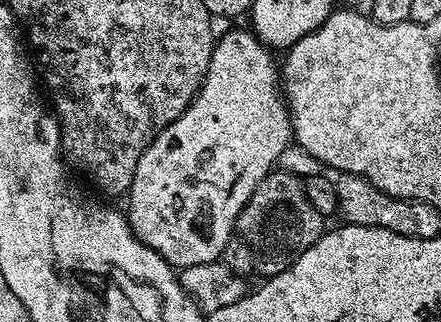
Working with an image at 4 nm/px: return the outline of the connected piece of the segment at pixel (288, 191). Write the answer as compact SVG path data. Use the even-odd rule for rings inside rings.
M274 171L263 178L259 187L255 187L251 199L247 199L237 220L236 232L248 241L256 272L261 272L260 276L268 279L291 267L291 263L295 263L295 259L299 259L307 247L314 245L326 229L326 218L313 212L302 178Z

